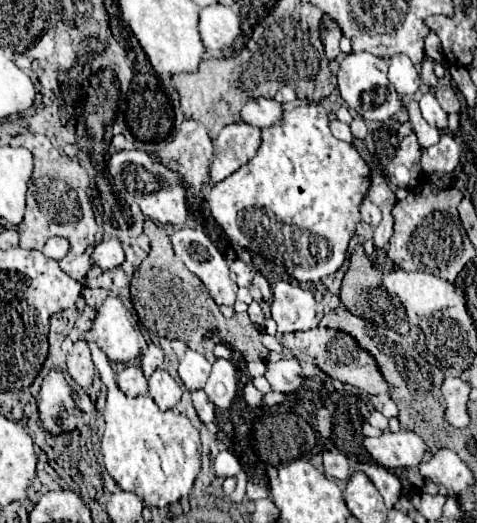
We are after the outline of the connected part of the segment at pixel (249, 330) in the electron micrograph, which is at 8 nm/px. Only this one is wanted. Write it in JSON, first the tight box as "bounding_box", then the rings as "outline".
{"bounding_box":[130,221,268,361],"outline":[[[146,221],[144,233],[150,237],[152,249],[142,261],[138,277],[134,277],[130,285],[132,305],[142,325],[158,337],[184,341],[190,349],[202,353],[210,361],[214,361],[214,355],[210,353],[208,345],[212,337],[210,331],[216,331],[222,343],[228,343],[234,351],[240,351],[244,359],[248,359],[248,353],[254,353],[258,359],[266,359],[268,349],[262,345],[262,333],[258,331],[258,327],[248,323],[248,317],[222,317],[220,306],[214,303],[208,289],[202,287],[202,281],[194,273],[186,271],[186,265],[174,255],[166,229],[162,225],[156,225],[154,221]]]}

